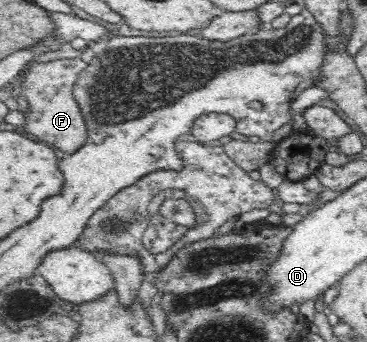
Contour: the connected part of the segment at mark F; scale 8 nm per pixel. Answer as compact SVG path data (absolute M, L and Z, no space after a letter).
M62 58L47 62L33 62L27 66L21 83L21 99L26 100L28 111L24 118L28 124L26 130L40 140L46 140L64 152L74 152L78 146L82 146L88 138L86 119L82 116L80 105L74 97L74 84L78 74L86 68L87 64L81 58Z

